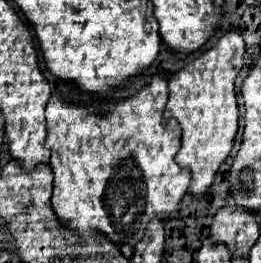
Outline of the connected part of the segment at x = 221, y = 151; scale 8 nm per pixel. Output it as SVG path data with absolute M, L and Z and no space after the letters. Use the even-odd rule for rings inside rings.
M230 28L222 38L206 52L202 52L188 68L178 70L168 82L168 104L166 114L174 116L182 128L182 148L176 162L190 168L190 192L200 196L208 190L218 172L220 164L232 150L234 136L238 132L238 104L234 80L244 66L244 36L240 28Z

